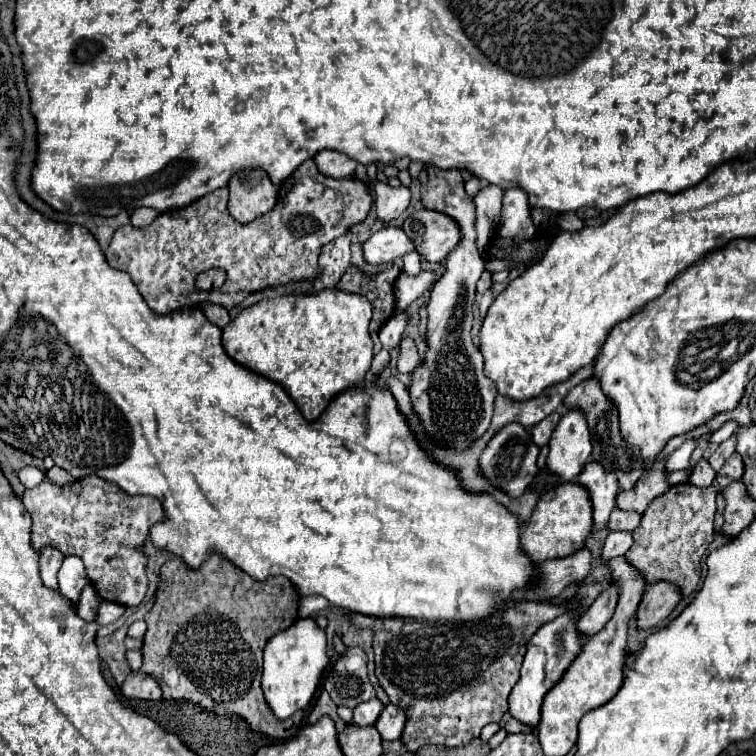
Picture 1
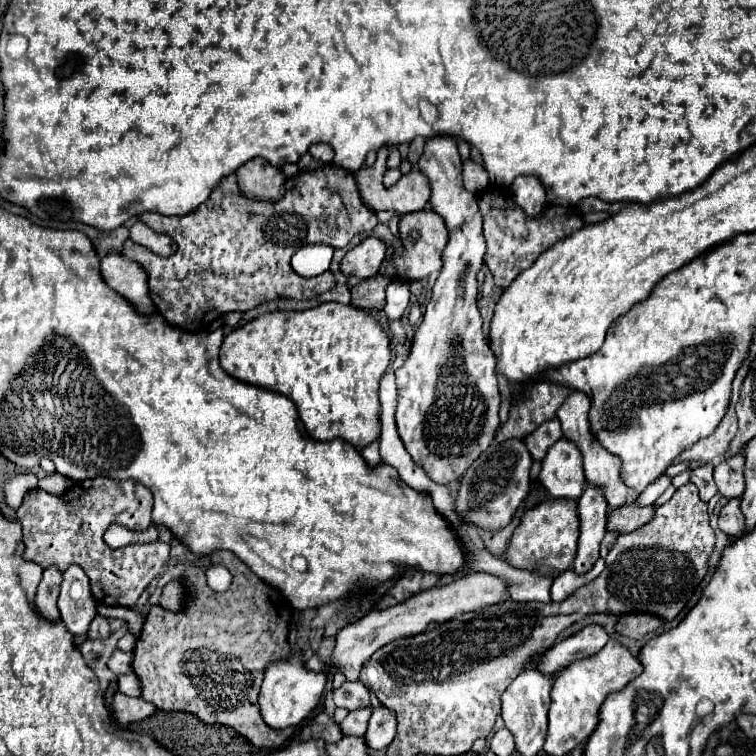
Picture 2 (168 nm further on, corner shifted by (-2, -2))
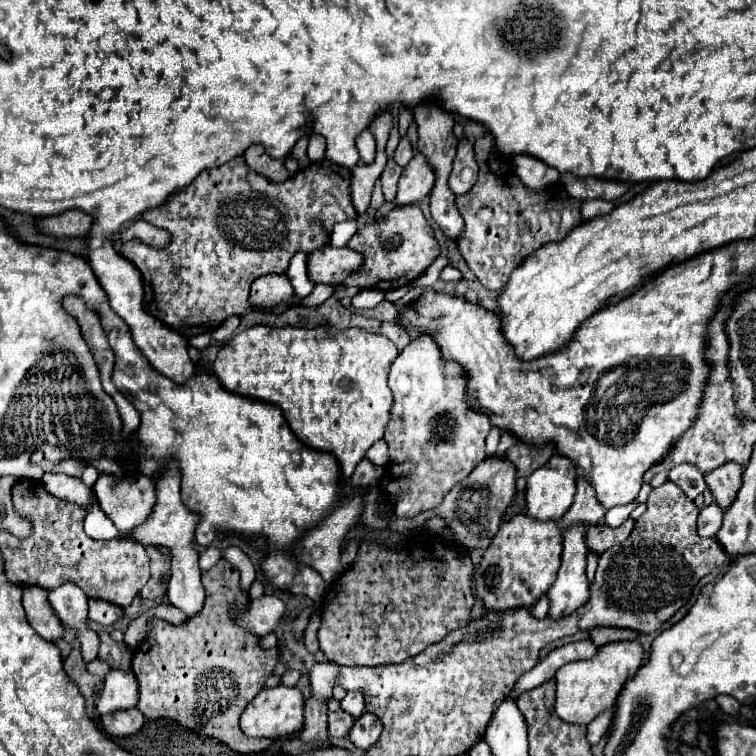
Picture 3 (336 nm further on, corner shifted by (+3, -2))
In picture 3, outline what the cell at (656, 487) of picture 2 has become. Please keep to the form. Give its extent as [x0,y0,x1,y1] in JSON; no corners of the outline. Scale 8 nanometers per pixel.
[604,501,638,527]

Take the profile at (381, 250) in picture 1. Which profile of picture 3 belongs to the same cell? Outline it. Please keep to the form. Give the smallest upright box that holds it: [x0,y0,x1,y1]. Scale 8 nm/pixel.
[306,247,362,283]

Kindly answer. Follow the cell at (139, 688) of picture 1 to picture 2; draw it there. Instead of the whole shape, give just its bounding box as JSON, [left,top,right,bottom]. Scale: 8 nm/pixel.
[113,693,155,723]

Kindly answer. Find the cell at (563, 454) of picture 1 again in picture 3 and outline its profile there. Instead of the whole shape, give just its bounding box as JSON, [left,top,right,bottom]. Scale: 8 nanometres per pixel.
[526,455,576,521]

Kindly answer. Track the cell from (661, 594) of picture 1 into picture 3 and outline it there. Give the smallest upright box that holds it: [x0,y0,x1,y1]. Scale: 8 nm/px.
[590,627,638,647]

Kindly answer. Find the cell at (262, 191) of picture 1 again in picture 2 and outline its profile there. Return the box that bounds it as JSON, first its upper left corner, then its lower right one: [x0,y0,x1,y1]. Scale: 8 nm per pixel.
[237,157,285,201]

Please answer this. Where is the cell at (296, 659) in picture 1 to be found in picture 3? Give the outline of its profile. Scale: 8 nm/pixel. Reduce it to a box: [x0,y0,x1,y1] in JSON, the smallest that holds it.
[240,687,304,739]

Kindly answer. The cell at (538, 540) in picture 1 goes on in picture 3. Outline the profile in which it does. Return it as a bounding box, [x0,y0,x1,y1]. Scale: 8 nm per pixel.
[472,515,562,611]

